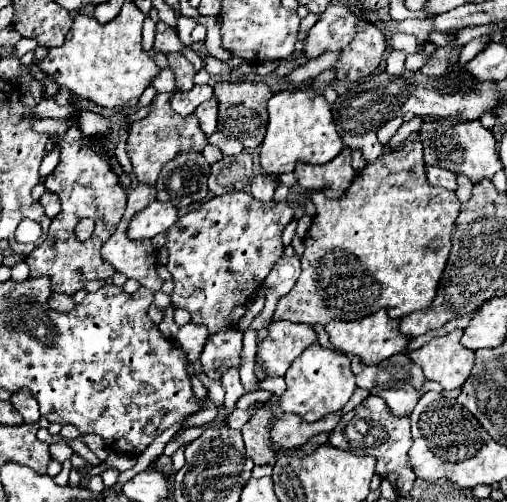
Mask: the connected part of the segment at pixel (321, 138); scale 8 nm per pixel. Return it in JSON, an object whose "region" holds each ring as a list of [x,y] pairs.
{"region":[[[293,87],[275,93],[267,103],[267,111],[269,125],[259,147],[259,163],[265,173],[289,173],[295,169],[297,161],[327,163],[335,159],[345,147],[335,129],[329,103],[313,87]]]}

